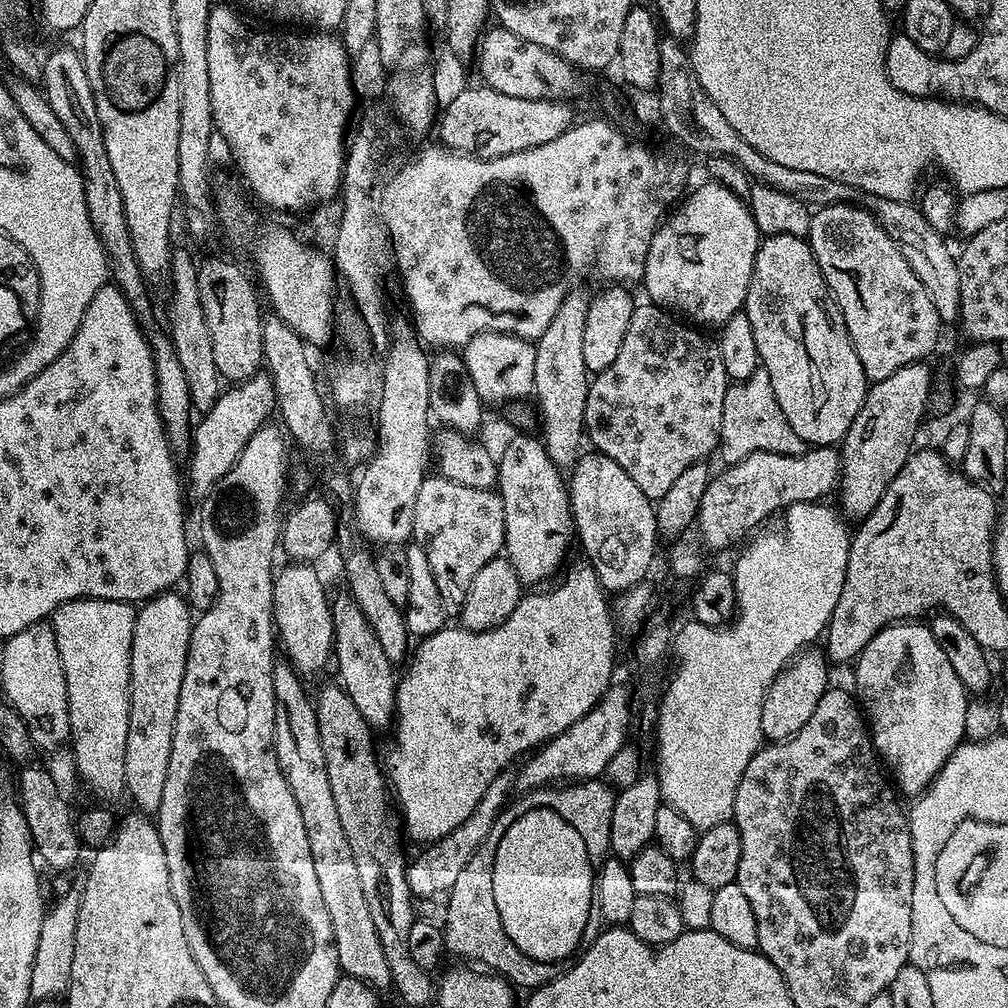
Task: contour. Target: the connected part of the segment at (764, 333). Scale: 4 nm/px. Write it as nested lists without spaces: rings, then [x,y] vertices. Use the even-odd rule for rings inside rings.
[[[778,234],[761,239],[742,311],[750,318],[760,363],[766,374],[770,374],[774,398],[778,406],[782,406],[790,430],[808,446],[839,445],[850,430],[850,422],[854,422],[858,410],[862,410],[870,381],[862,370],[862,362],[858,362],[846,322],[805,237]]]

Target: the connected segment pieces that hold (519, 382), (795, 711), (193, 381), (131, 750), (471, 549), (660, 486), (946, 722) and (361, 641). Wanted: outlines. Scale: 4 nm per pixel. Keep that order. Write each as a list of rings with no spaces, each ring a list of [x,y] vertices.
[[[479,332],[462,349],[466,379],[473,384],[483,403],[488,406],[504,404],[507,400],[520,402],[523,396],[533,395],[535,357],[536,346],[533,341],[505,332]]]
[[[805,650],[799,656],[795,656],[777,674],[772,685],[766,690],[762,702],[762,722],[760,723],[760,735],[765,741],[779,742],[798,734],[798,730],[802,730],[802,726],[806,726],[806,722],[810,722],[810,714],[814,714],[814,709],[818,707],[822,694],[828,691],[830,687],[829,661],[823,651],[812,651],[816,650]]]
[[[180,246],[173,247],[170,285],[172,284],[172,332],[170,339],[178,362],[182,362],[182,374],[186,374],[186,386],[190,386],[193,409],[205,414],[211,411],[222,391],[222,377],[214,362],[214,342],[206,326],[206,310],[202,310],[202,294],[198,294],[198,264]]]
[[[169,590],[145,601],[136,613],[134,638],[131,639],[130,723],[126,738],[124,786],[127,795],[130,794],[135,802],[133,805],[148,816],[155,815],[162,802],[170,750],[173,749],[174,718],[177,717],[178,696],[194,623],[187,601],[176,594],[179,593]]]
[[[439,474],[425,475],[414,502],[411,539],[426,550],[426,558],[430,561],[430,570],[434,570],[434,582],[438,582],[444,605],[459,610],[470,590],[470,582],[474,582],[474,574],[478,574],[486,562],[501,555],[504,507],[499,491],[491,488],[473,490],[471,486],[450,482]]]
[[[651,302],[637,303],[630,314],[630,326],[626,326],[626,338],[622,338],[622,346],[618,350],[618,355],[614,357],[614,363],[606,366],[606,370],[595,373],[591,377],[588,386],[588,397],[586,398],[586,410],[584,411],[584,431],[586,440],[595,451],[606,454],[634,478],[635,484],[642,489],[642,494],[650,498],[653,502],[660,500],[666,490],[677,480],[689,466],[694,466],[701,462],[707,461],[708,455],[715,453],[720,446],[720,431],[722,430],[722,406],[726,402],[726,390],[730,383],[726,374],[726,366],[722,366],[722,354],[720,345],[715,339],[707,340],[700,332],[695,332],[695,327],[687,323],[679,324],[675,315],[669,314],[665,309]]]
[[[924,622],[889,624],[881,632],[874,634],[874,638],[870,638],[870,642],[860,651],[859,656],[856,657],[854,661],[855,668],[856,688],[854,687],[854,692],[858,697],[859,703],[862,705],[863,711],[866,713],[866,723],[870,729],[872,744],[876,747],[876,754],[887,765],[890,772],[890,767],[892,767],[893,773],[891,772],[891,775],[894,777],[895,787],[903,795],[905,792],[906,795],[912,796],[911,798],[919,797],[931,785],[932,779],[940,773],[944,763],[952,757],[952,751],[965,739],[964,727],[966,726],[966,710],[970,701],[969,693],[965,692],[962,682],[958,678],[958,674],[954,674],[954,666],[950,666],[950,658],[946,658],[946,650],[942,650],[938,646],[931,627]]]
[[[343,594],[331,601],[334,625],[334,668],[340,671],[338,683],[344,693],[358,706],[362,718],[373,730],[391,729],[396,714],[397,669],[386,658],[382,645],[366,620],[358,602],[351,595]]]

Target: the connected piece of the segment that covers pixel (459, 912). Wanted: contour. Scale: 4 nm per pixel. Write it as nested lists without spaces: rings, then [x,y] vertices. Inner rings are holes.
[[[597,778],[594,780],[581,780],[579,782],[568,782],[563,786],[549,786],[546,788],[537,788],[533,791],[523,793],[523,800],[526,800],[522,806],[518,806],[511,812],[511,807],[506,806],[503,811],[500,812],[498,818],[495,819],[494,826],[490,828],[490,833],[487,834],[485,842],[482,842],[482,846],[478,848],[474,857],[470,858],[466,862],[466,867],[458,874],[457,881],[454,882],[454,886],[448,893],[448,906],[446,908],[446,924],[443,925],[444,944],[447,953],[450,953],[464,958],[466,962],[473,962],[479,964],[482,963],[485,969],[503,976],[508,982],[515,987],[528,988],[527,990],[535,990],[540,988],[544,984],[548,984],[552,978],[561,974],[564,970],[564,965],[567,963],[567,959],[562,956],[555,957],[553,960],[543,960],[535,956],[529,956],[528,954],[522,954],[518,950],[518,946],[515,946],[514,942],[510,940],[509,935],[506,934],[504,926],[502,925],[502,919],[498,908],[496,908],[496,901],[494,899],[494,889],[492,887],[492,878],[494,870],[495,856],[497,848],[502,840],[504,833],[510,829],[513,822],[516,822],[520,816],[525,814],[526,810],[539,808],[540,804],[552,804],[552,806],[588,806],[588,830],[584,828],[584,832],[580,832],[580,828],[576,828],[576,824],[570,824],[572,832],[580,838],[582,846],[584,848],[584,856],[586,856],[586,864],[588,864],[588,874],[595,879],[600,876],[600,867],[604,863],[606,857],[610,852],[610,818],[614,818],[614,802],[616,801],[616,792],[603,779]]]

